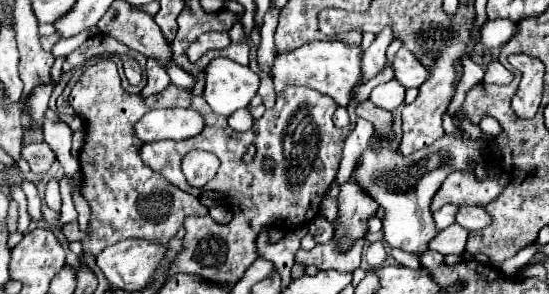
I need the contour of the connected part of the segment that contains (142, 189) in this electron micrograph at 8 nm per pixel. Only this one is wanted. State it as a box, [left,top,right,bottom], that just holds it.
[63,59,207,255]

